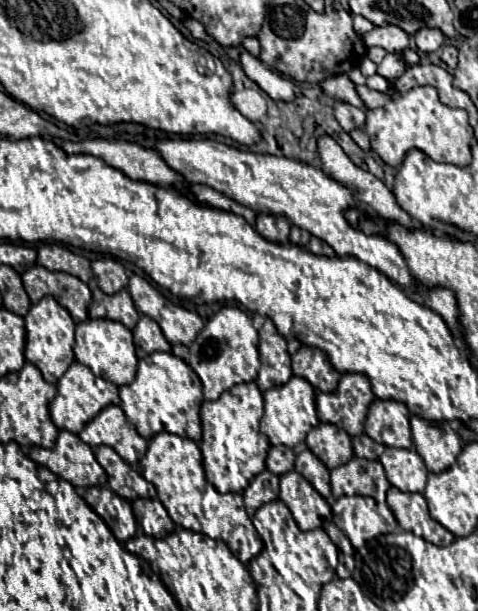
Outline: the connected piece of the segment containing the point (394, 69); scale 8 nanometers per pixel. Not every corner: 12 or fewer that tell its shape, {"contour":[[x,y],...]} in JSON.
{"contour":[[388,53],[377,73],[396,79],[406,71],[402,53]]}

